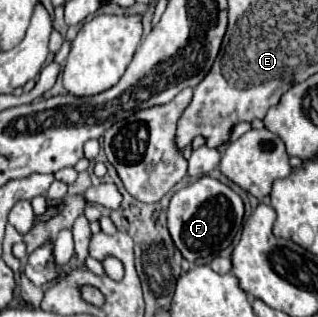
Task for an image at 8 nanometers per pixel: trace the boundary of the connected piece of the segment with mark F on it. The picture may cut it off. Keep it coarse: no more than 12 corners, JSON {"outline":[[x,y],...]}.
{"outline":[[201,176],[173,194],[167,224],[189,262],[241,230],[243,200]]}

